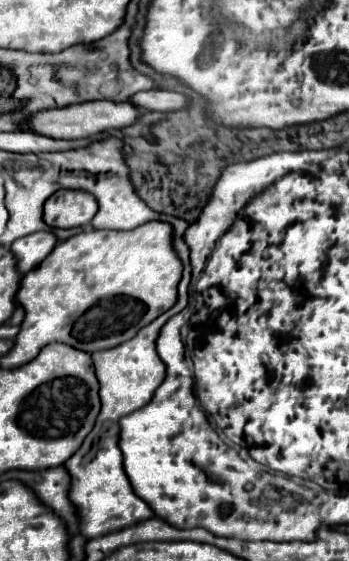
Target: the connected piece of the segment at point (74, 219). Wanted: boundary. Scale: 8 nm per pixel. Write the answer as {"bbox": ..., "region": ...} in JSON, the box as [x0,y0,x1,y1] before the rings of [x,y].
{"bbox":[44,189,98,227],"region":[[[60,189],[44,203],[44,223],[50,227],[84,227],[98,211],[96,199],[88,191]]]}

